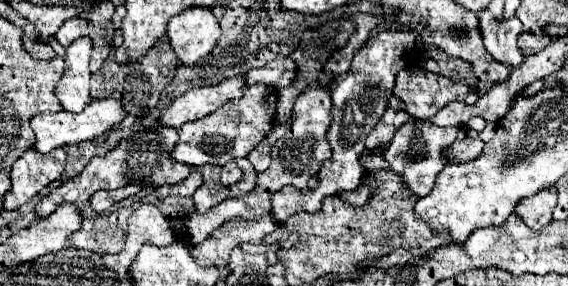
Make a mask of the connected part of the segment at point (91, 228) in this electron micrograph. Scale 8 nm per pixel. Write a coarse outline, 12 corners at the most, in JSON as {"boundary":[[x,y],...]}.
{"boundary":[[131,208],[85,220],[73,234],[77,248],[115,254],[127,236]]}

